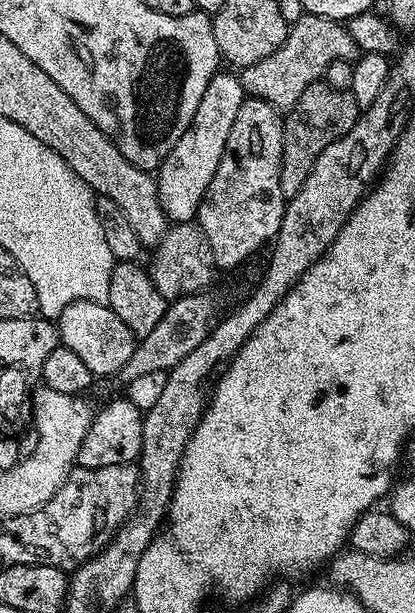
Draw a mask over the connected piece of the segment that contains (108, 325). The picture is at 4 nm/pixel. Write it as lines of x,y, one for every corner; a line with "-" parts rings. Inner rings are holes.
78,302
67,307
58,320
60,342
69,347
92,371
93,376
120,373
134,353
138,339
126,325
102,303

